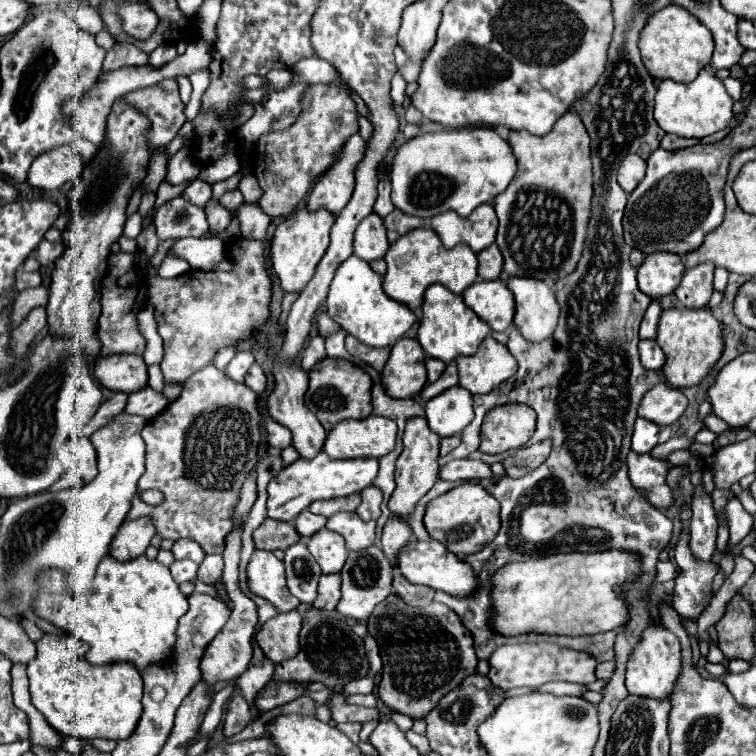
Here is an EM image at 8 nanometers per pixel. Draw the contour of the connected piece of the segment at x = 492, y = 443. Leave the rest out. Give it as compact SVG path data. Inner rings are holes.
M525 404L493 408L481 428L481 452L503 454L523 448L535 432L535 412Z

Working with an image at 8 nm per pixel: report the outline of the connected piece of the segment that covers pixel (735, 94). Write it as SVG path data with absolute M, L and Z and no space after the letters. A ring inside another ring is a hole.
M725 78L723 80L723 84L725 84L725 88L727 88L727 92L729 92L729 96L737 102L737 100L741 100L741 90L743 90L743 84L741 84L741 80L737 80L737 78Z

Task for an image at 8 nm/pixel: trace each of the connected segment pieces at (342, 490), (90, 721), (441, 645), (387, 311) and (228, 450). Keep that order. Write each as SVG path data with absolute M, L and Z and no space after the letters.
M319 454L311 460L299 458L291 466L283 468L267 486L269 498L267 498L267 510L269 518L291 522L295 520L313 500L327 500L327 498L339 498L339 496L351 496L355 492L361 492L363 488L371 486L375 476L379 472L379 460L377 458L355 458L355 460L331 460L327 454Z
M45 634L37 644L37 658L27 666L31 702L63 736L81 740L127 740L143 712L141 674L133 664L93 666L85 660L87 644L77 636Z
M393 594L375 608L367 626L369 634L379 640L383 660L383 678L377 694L389 710L405 714L411 720L423 720L447 692L475 672L473 636L445 604L431 602L425 608L411 608Z
M349 256L337 268L329 288L329 296L327 296L327 314L347 334L355 336L359 342L373 348L393 346L417 322L417 316L413 314L413 310L385 296L385 292L381 290L381 280L383 278L377 272L373 272L365 260L359 260L357 256Z
M213 364L187 378L179 398L141 430L147 446L147 470L139 480L139 492L153 488L163 492L165 500L159 506L149 506L135 496L127 520L149 516L161 538L193 538L207 554L223 554L225 536L233 528L231 508L239 500L243 480L257 464L261 434L257 400L255 392L227 380L225 372Z

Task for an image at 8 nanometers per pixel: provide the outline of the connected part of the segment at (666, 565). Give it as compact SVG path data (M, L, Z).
M667 560L667 562L659 562L657 564L657 578L655 578L655 584L659 582L667 582L667 580L673 580L677 574L675 574L675 566Z

